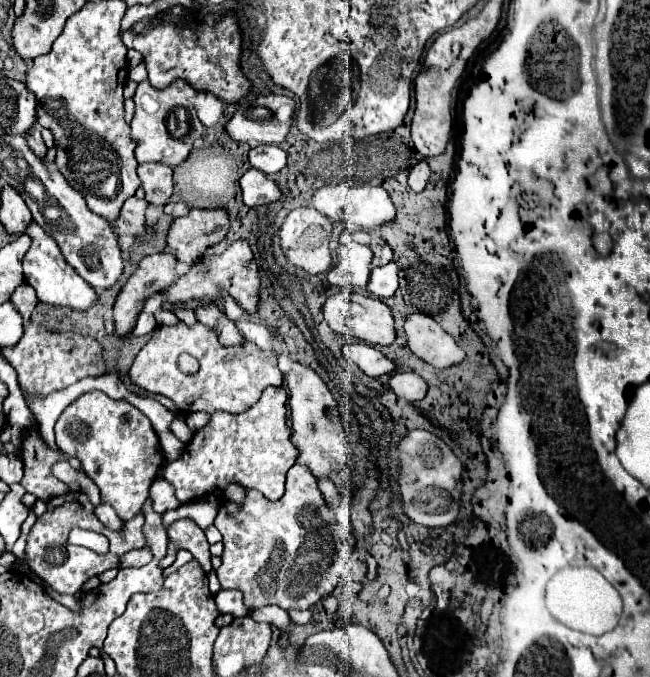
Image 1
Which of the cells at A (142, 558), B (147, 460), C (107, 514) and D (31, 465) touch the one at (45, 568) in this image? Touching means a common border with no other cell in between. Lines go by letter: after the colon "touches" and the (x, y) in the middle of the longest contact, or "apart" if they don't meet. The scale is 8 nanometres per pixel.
A: touches (126, 553)
B: touches (132, 516)
C: touches (104, 523)
D: touches (57, 495)

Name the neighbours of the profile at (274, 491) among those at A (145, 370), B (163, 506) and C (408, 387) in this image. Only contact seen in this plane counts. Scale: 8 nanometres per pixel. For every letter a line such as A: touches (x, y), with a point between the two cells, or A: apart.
A: touches (250, 405)
B: touches (173, 489)
C: apart

